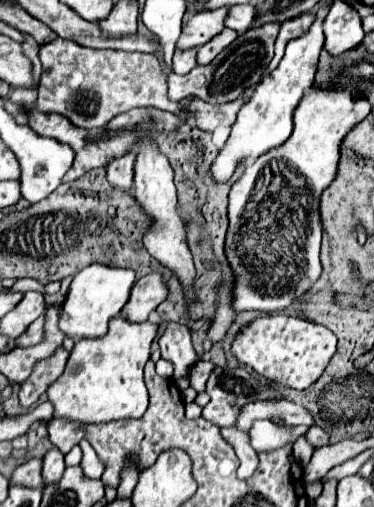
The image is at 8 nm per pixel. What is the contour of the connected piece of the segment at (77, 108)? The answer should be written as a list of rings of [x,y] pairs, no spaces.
[[[57,37],[41,45],[39,51],[43,75],[35,109],[41,113],[65,115],[77,127],[103,127],[115,115],[135,107],[161,107],[179,111],[179,103],[169,101],[165,73],[153,53],[131,53],[117,49],[91,49],[71,39]]]

